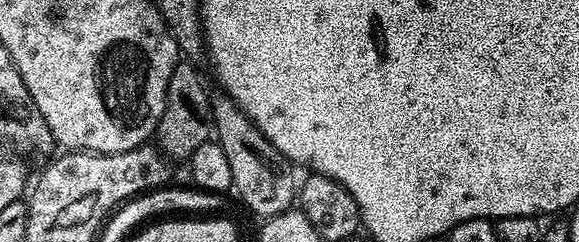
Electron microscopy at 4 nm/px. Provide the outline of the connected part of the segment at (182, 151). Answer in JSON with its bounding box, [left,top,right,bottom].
[156,63,214,162]

